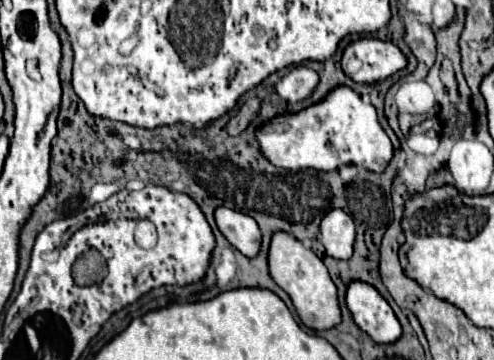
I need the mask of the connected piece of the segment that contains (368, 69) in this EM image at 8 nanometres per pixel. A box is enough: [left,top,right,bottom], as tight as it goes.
[341,39,407,85]

